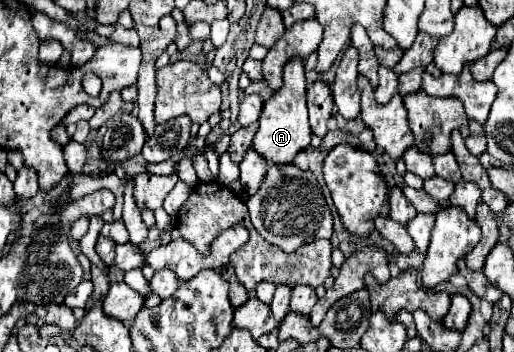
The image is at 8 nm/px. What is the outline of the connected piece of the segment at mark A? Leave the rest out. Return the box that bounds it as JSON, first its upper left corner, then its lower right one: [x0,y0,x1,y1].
[252,58,312,166]

